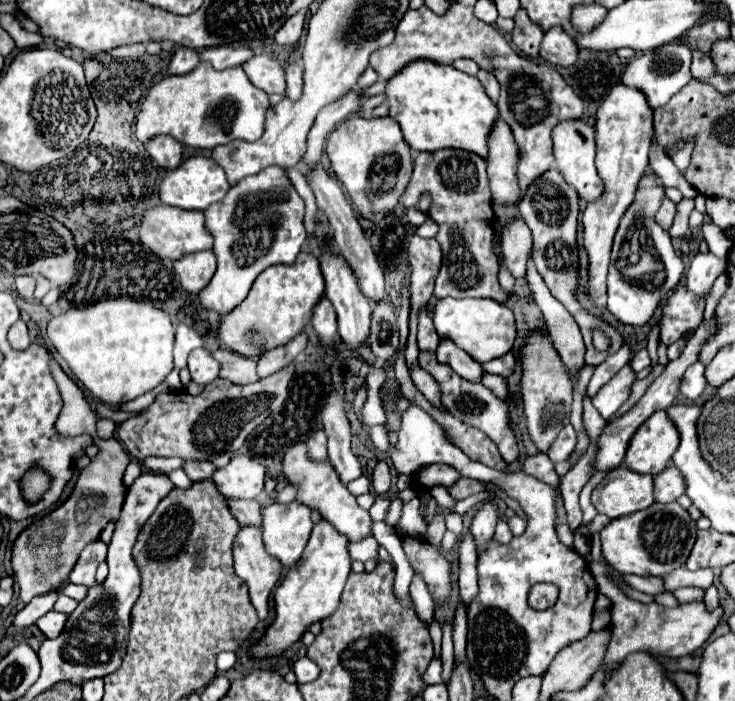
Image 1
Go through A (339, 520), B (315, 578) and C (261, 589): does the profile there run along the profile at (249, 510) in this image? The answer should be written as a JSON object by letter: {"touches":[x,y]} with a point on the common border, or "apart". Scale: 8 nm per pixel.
{"A":"apart","B":"apart","C":{"touches":[251,525]}}

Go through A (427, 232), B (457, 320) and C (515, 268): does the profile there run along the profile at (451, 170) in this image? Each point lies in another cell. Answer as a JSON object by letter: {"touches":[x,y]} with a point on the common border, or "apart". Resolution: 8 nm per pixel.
{"A":{"touches":[435,223]},"B":{"touches":[472,297]},"C":{"touches":[499,259]}}

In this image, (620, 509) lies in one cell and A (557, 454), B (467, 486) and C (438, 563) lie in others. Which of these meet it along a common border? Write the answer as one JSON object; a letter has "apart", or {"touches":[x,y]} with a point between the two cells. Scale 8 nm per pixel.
{"A":"apart","B":"apart","C":"apart"}

